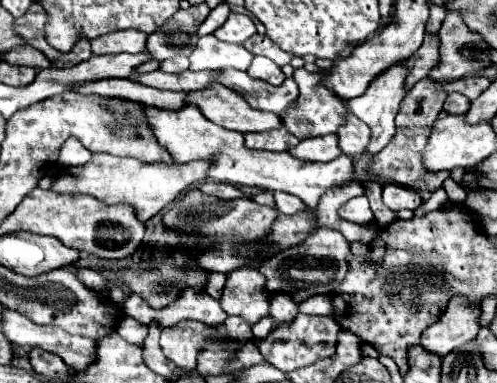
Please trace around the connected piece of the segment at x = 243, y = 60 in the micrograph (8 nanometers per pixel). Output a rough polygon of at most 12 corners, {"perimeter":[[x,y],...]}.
{"perimeter":[[198,39],[190,71],[250,67],[252,53],[242,45]]}

